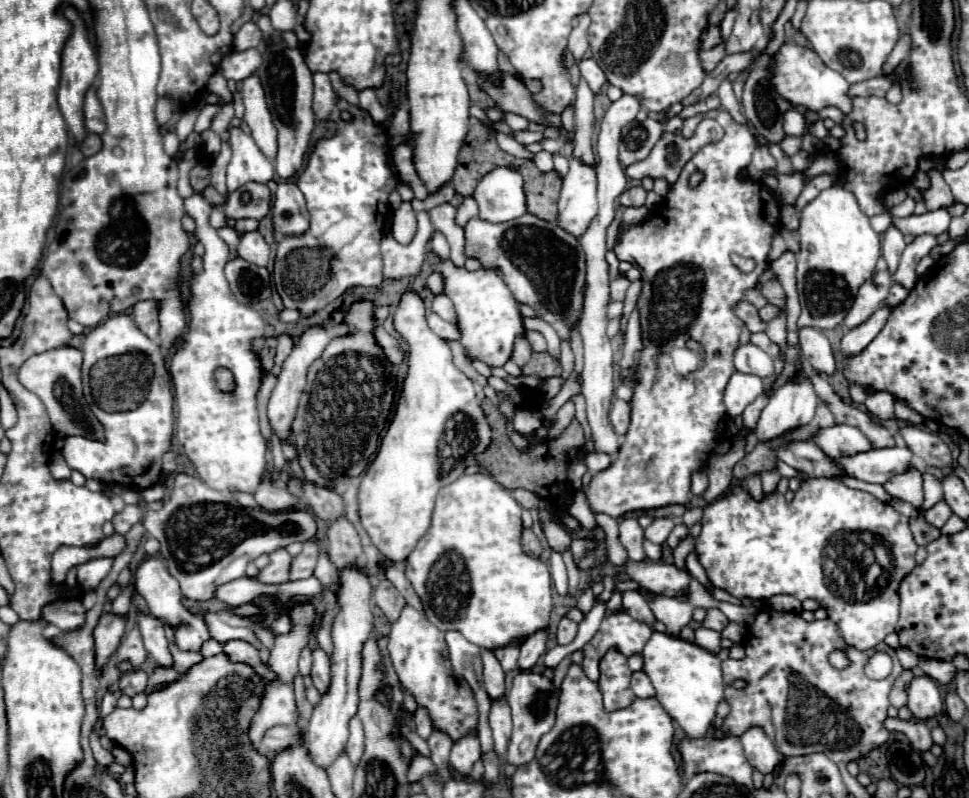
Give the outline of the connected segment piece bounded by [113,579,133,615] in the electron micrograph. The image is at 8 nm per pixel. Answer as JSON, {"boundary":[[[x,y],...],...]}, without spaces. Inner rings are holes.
{"boundary":[[[131,579],[129,585],[121,591],[121,595],[113,601],[113,613],[125,615],[125,613],[129,611],[129,605],[131,605],[131,595],[133,595],[133,579]]]}

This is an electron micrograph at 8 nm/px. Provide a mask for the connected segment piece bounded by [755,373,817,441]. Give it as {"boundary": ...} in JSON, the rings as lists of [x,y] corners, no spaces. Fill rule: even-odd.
{"boundary":[[[801,373],[799,381],[789,381],[781,385],[765,405],[755,435],[759,441],[769,441],[793,427],[807,425],[817,407],[817,395],[809,375]]]}

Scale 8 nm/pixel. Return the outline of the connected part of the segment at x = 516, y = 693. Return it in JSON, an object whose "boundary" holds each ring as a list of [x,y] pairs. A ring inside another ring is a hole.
{"boundary":[[[519,671],[513,679],[513,687],[507,693],[513,711],[513,733],[507,749],[507,761],[513,765],[525,765],[535,757],[537,741],[555,725],[555,711],[559,701],[559,689],[555,689],[553,679],[543,673]]]}

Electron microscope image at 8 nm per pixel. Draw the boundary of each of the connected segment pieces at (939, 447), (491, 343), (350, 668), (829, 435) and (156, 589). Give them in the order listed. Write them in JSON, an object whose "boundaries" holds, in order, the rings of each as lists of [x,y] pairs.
{"boundaries":[[[[905,425],[899,429],[899,437],[909,447],[909,451],[921,457],[931,467],[949,467],[951,451],[939,433],[927,433],[917,425]]],[[[435,251],[427,253],[427,263],[431,271],[441,273],[445,279],[445,295],[453,301],[457,311],[457,325],[461,331],[461,345],[469,361],[477,359],[489,367],[503,367],[513,353],[515,339],[525,335],[521,311],[509,291],[503,291],[503,281],[497,281],[497,275],[491,269],[467,271],[457,267],[451,259],[441,259]]],[[[347,565],[339,569],[339,589],[337,589],[337,609],[333,619],[333,653],[331,653],[331,683],[327,693],[321,695],[319,703],[313,707],[311,719],[307,723],[305,739],[313,761],[321,767],[329,767],[337,755],[345,749],[349,739],[349,721],[357,715],[359,705],[359,681],[361,681],[361,649],[365,641],[373,637],[373,611],[371,611],[373,579],[359,565]]],[[[833,425],[819,429],[817,433],[813,433],[811,441],[829,457],[845,457],[871,449],[869,439],[851,425]]],[[[149,559],[149,561],[141,563],[135,569],[135,591],[139,591],[145,597],[153,617],[161,619],[163,623],[167,623],[167,625],[171,625],[175,629],[175,645],[181,651],[201,651],[201,645],[211,639],[207,621],[203,619],[201,613],[193,613],[191,609],[187,609],[183,605],[185,597],[181,593],[181,587],[177,585],[177,579],[169,575],[169,571],[165,569],[163,561]]]]}

